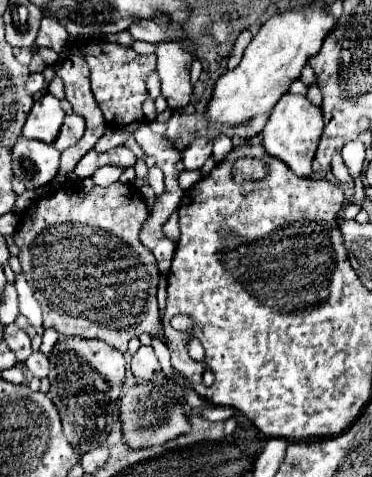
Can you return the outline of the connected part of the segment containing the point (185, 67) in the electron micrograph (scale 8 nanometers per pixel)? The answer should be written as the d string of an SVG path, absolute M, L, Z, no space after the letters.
M164 42L156 44L158 56L158 74L162 80L162 94L168 98L168 106L184 108L192 96L192 82L190 82L190 64L192 54L184 52L180 42Z

